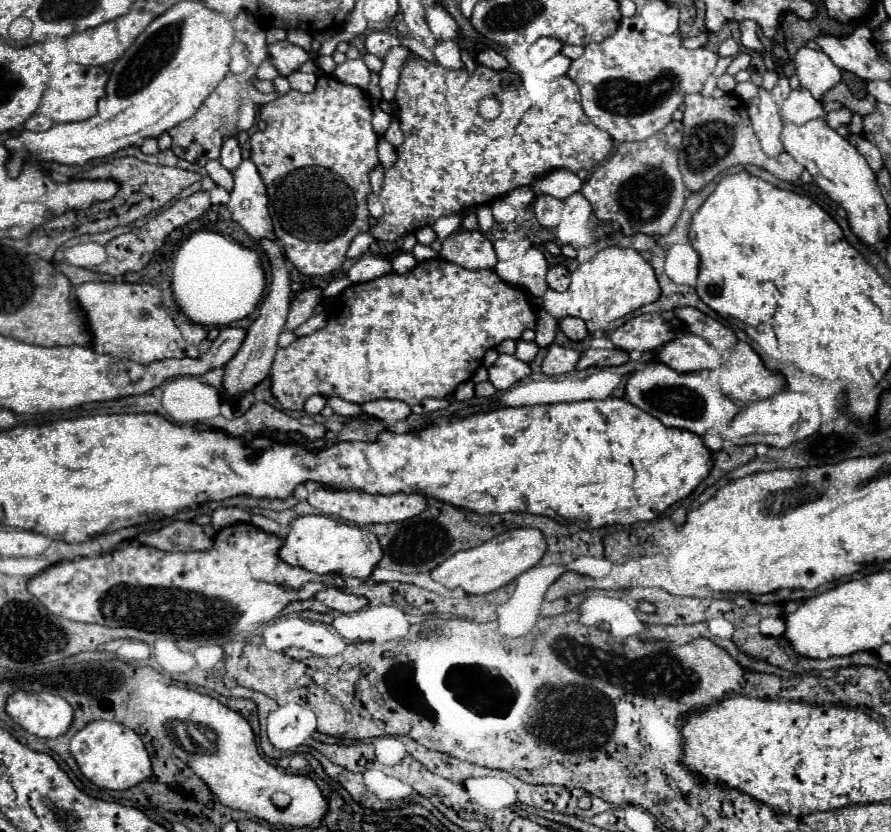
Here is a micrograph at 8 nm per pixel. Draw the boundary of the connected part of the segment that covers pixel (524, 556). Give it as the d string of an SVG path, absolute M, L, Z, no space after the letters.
M514 528L508 532L502 532L494 536L492 540L470 548L456 552L446 562L442 562L438 568L432 570L432 578L436 582L442 582L446 588L464 588L468 594L488 594L520 576L528 568L536 566L544 552L546 552L546 540L544 534L538 528Z

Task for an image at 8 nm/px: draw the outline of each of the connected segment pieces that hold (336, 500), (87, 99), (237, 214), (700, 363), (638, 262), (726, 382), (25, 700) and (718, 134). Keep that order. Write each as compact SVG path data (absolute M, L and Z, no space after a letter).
M308 480L304 486L308 490L308 502L316 510L320 510L322 514L328 514L328 516L338 516L348 522L356 522L356 524L402 522L402 520L418 516L426 510L426 496L420 492L412 492L412 494L398 492L398 494L384 496L384 494L368 494L362 490L336 490L336 488L328 488L328 486L322 486L312 480Z
M48 36L42 42L34 44L44 46L44 52L46 52L44 58L48 64L48 88L38 106L38 114L44 114L52 118L54 122L80 122L80 120L88 120L90 116L94 116L94 112L98 110L96 108L98 100L106 96L108 72L102 66L82 66L70 60L66 38Z
M242 160L242 164L232 172L234 190L226 208L232 212L232 218L250 234L258 244L260 240L276 240L270 212L266 186L252 160Z
M684 332L684 336L676 336L670 344L664 344L656 358L676 372L698 372L698 370L714 370L722 366L720 352L710 346L702 336Z
M608 246L600 250L588 264L588 278L596 290L596 312L594 320L598 322L612 322L618 320L644 304L656 302L660 298L660 284L656 280L654 268L634 250L634 248L620 248Z
M738 342L726 356L720 374L720 388L732 400L750 404L784 390L786 378L782 372L766 368L750 344Z
M14 692L8 698L6 712L26 732L40 738L58 738L66 734L74 720L72 706L50 692Z
M688 94L686 100L686 110L684 110L684 146L680 150L680 172L684 176L684 184L688 186L690 192L696 192L698 188L706 186L716 178L720 172L736 166L736 164L754 164L760 166L780 180L790 180L796 182L804 168L786 152L782 152L776 158L768 158L762 148L758 138L752 132L750 118L746 112L746 106L740 98L726 94L722 98L708 98L702 94Z

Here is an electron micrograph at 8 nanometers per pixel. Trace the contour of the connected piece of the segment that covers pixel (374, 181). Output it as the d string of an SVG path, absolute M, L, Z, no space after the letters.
M376 164L370 172L370 184L372 184L372 190L378 194L380 188L382 188L382 180L384 180L384 168L382 164Z

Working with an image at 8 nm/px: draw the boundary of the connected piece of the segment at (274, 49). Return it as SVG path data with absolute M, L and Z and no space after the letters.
M288 40L270 44L270 46L268 46L268 52L270 52L270 56L272 56L274 66L278 68L278 72L280 72L282 76L288 76L288 74L296 72L304 62L308 62L308 60L312 58L310 52L306 52L306 50L300 48L300 46L290 44Z

